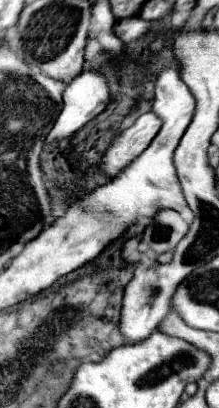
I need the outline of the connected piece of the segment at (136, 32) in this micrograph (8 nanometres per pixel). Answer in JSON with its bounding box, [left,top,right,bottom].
[114,16,150,38]

